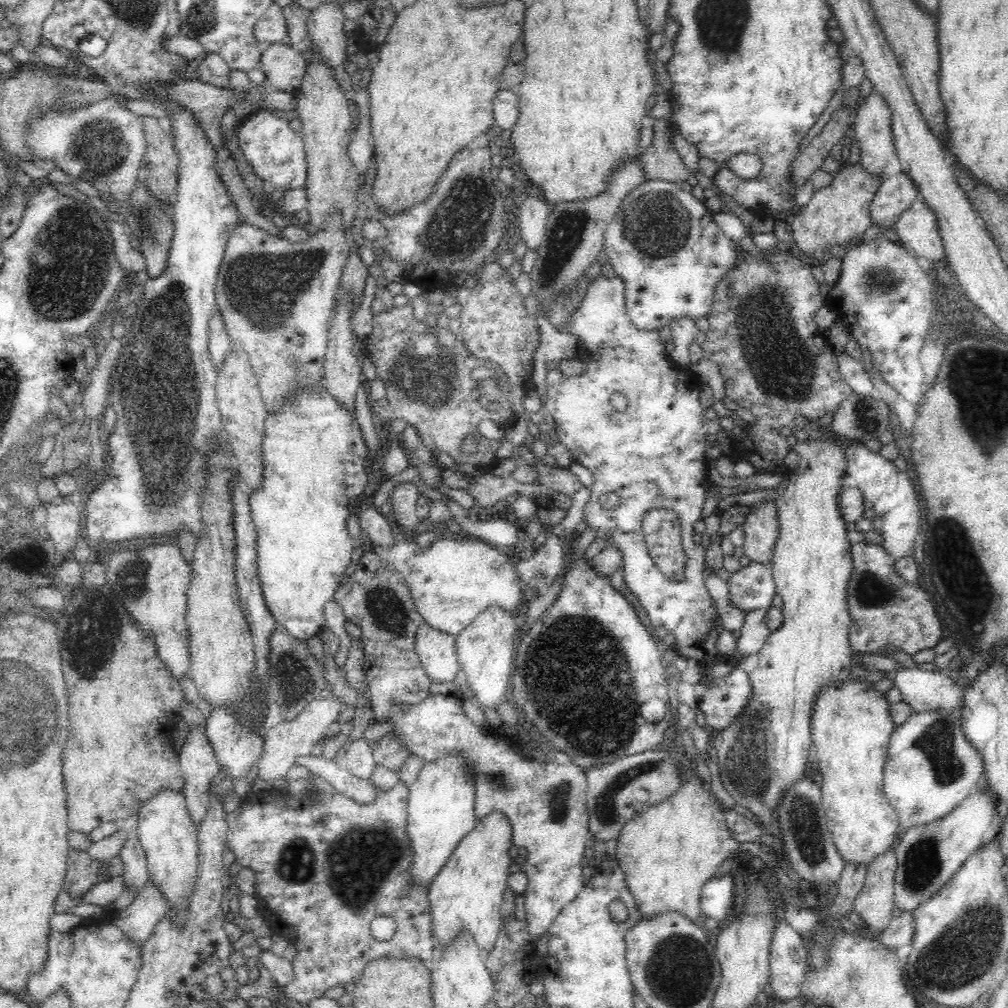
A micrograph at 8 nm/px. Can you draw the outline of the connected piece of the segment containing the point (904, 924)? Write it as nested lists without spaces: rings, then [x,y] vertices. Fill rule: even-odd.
[[[903,912],[900,916],[890,921],[888,928],[876,936],[870,936],[871,940],[882,944],[887,950],[896,953],[900,948],[908,946],[913,940],[915,922],[911,912]]]

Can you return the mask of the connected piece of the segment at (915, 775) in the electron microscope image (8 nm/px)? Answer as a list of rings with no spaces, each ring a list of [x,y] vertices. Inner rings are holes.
[[[961,709],[912,713],[903,722],[889,742],[887,761],[883,772],[883,791],[898,815],[900,831],[933,823],[944,818],[972,793],[982,789],[986,777],[982,769],[982,756],[968,743],[961,730]]]

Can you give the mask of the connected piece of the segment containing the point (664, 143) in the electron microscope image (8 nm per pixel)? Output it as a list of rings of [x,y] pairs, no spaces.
[[[664,119],[656,120],[652,145],[639,154],[644,181],[663,180],[678,185],[692,174],[670,143],[673,139],[671,125]]]

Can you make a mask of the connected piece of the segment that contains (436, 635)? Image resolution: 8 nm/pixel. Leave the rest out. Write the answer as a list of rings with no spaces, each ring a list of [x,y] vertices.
[[[425,622],[417,630],[415,653],[431,682],[452,683],[461,670],[457,661],[456,637],[429,627]]]

